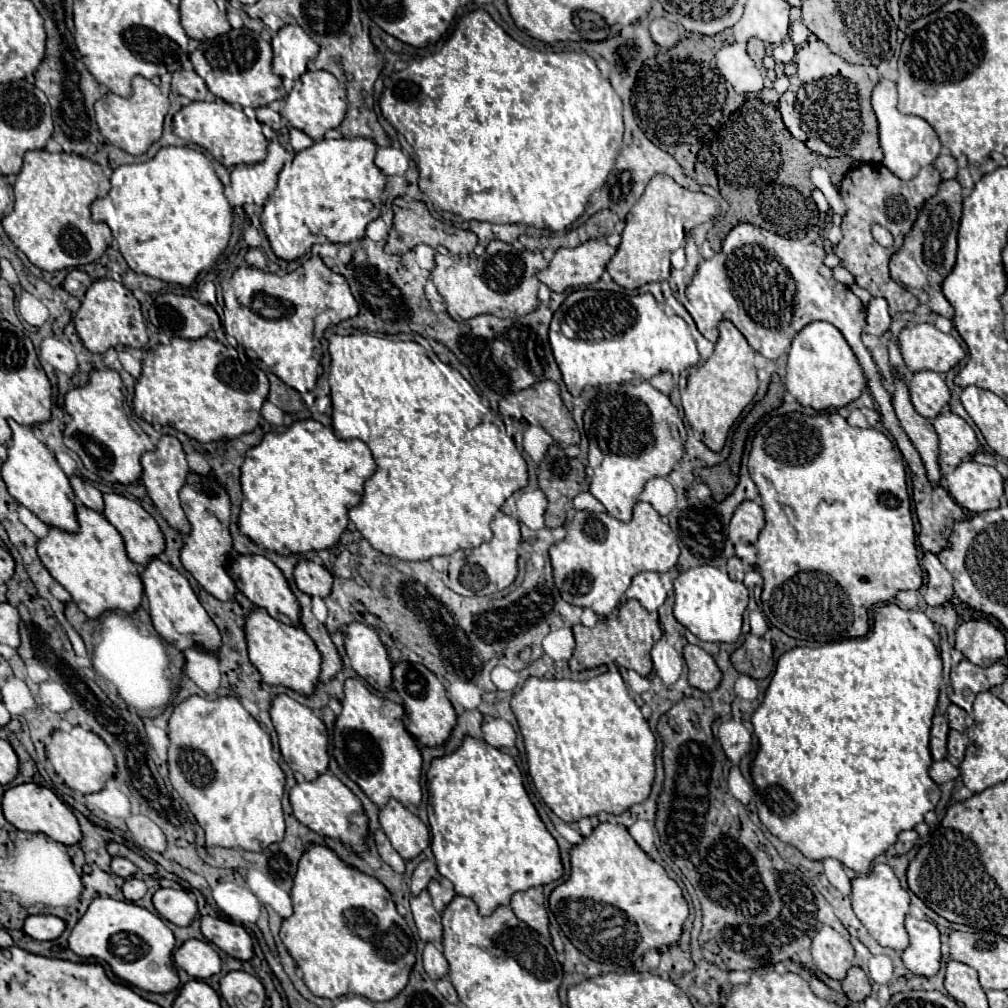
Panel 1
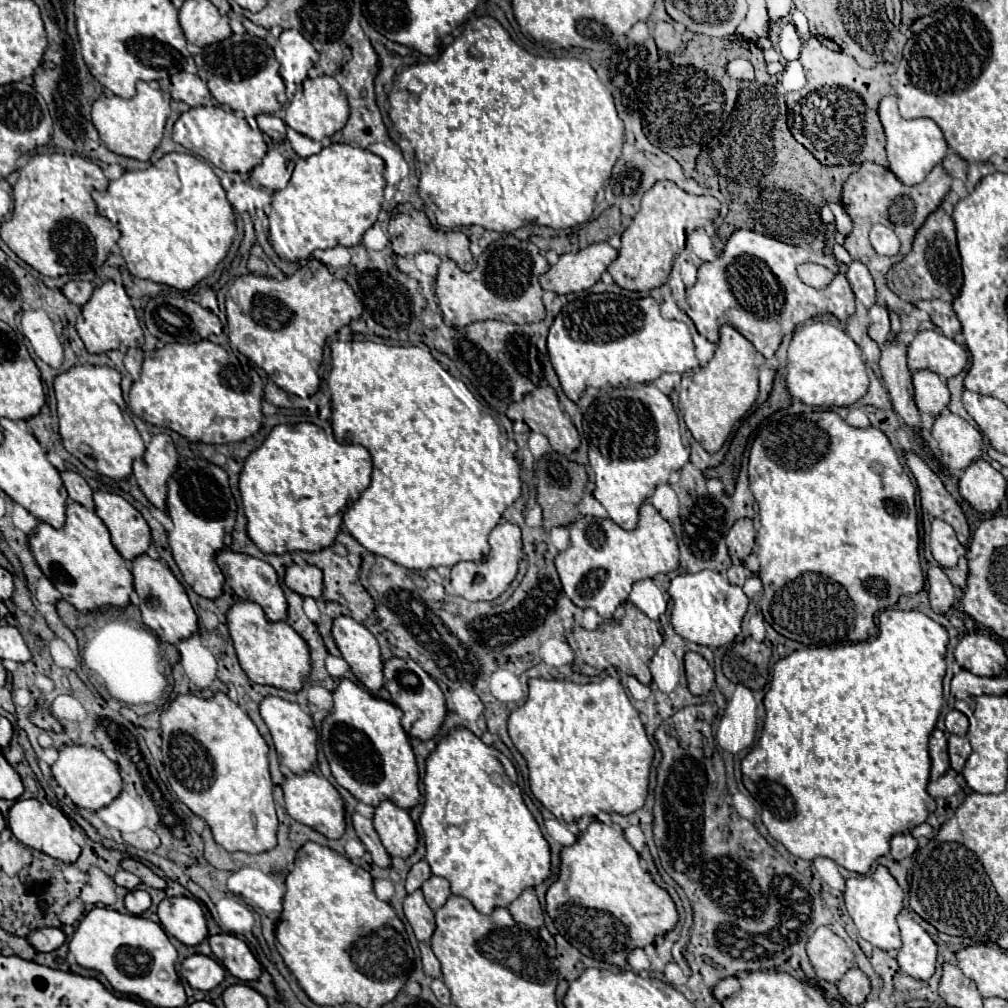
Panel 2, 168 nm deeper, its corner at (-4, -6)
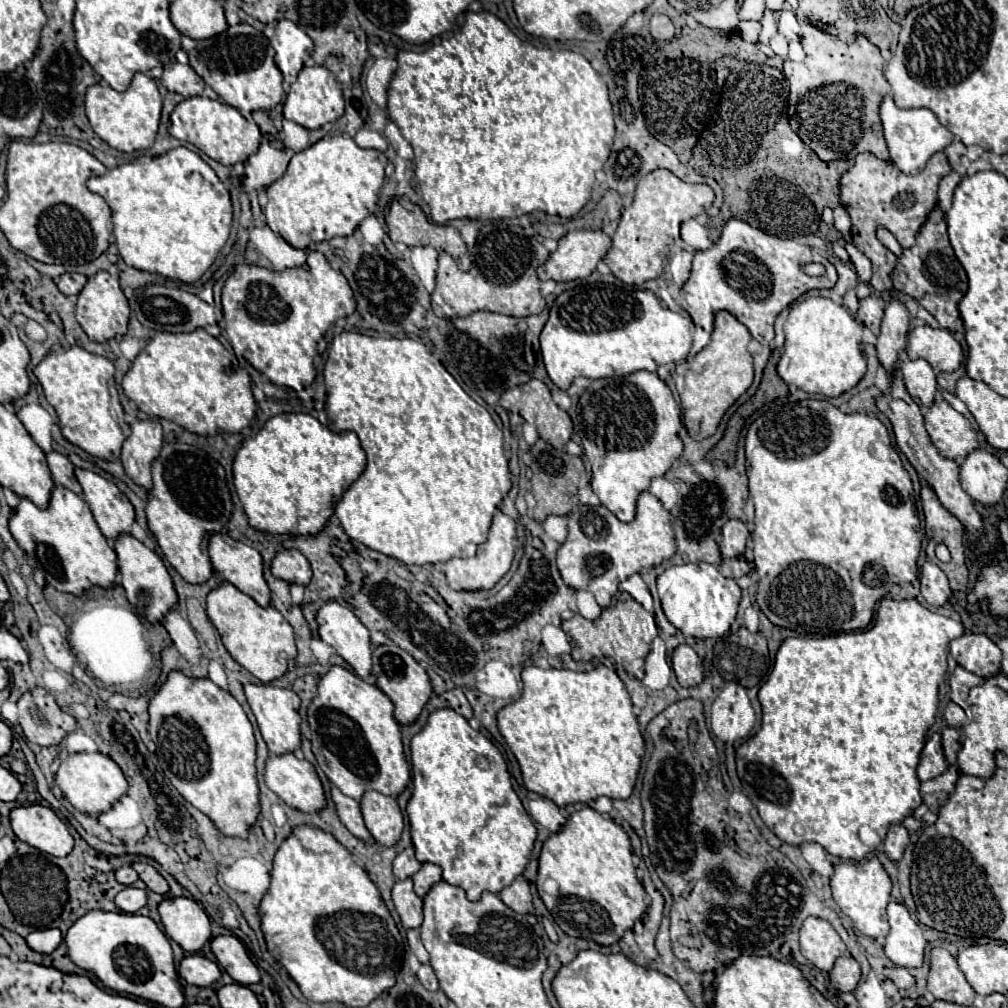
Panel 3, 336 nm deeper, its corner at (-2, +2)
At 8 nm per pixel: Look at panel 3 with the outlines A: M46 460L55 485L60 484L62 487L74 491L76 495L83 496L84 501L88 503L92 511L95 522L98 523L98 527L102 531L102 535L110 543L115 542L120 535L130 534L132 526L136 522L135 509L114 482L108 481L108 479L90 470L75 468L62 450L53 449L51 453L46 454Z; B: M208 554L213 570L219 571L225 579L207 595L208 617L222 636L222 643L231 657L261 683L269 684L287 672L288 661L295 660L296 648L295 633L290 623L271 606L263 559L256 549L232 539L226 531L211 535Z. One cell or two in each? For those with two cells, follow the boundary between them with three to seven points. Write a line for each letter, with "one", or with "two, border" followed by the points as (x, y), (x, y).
A: two, border (75, 468), (74, 474), (81, 486), (83, 495)
B: two, border (225, 582), (231, 582), (238, 589), (251, 596), (261, 606), (270, 606)

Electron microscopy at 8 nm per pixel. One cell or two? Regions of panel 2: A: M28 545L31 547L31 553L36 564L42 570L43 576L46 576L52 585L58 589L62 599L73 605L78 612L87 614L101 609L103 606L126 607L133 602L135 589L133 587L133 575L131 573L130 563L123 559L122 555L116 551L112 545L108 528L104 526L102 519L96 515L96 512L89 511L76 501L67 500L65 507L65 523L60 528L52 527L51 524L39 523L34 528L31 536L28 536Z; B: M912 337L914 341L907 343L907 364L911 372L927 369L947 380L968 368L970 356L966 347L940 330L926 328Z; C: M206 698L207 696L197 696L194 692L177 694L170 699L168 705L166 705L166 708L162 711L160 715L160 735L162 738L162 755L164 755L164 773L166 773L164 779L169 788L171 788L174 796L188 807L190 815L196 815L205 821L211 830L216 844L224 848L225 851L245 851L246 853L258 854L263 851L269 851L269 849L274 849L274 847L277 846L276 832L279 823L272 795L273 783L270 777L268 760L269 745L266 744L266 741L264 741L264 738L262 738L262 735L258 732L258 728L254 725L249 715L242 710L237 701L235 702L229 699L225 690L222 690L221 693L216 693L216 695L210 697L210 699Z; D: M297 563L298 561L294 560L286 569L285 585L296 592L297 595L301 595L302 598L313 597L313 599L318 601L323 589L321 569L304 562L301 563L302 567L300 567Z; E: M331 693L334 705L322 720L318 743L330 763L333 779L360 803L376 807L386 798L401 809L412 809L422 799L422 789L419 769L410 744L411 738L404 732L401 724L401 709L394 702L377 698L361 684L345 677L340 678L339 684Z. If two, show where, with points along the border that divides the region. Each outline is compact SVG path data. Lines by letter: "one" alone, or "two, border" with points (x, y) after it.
A: one
B: one
C: one
D: one
E: one

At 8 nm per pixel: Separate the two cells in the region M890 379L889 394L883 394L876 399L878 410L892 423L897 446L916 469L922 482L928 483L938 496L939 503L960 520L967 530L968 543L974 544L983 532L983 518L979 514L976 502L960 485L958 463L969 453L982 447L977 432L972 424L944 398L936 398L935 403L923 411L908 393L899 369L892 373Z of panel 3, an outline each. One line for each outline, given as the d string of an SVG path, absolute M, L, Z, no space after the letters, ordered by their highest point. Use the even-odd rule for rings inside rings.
M896 369L890 379L891 390L889 394L883 394L879 396L879 399L876 399L878 410L885 417L888 417L887 419L892 423L897 446L908 458L913 468L916 469L922 482L928 483L938 496L939 503L942 503L943 507L946 507L946 510L950 511L950 514L960 520L960 523L967 530L968 543L974 544L983 532L983 518L979 514L976 502L970 498L970 495L960 485L958 462L940 456L940 452L936 449L930 439L930 435L928 435L928 431L926 431L923 416L924 411L911 398L910 393L908 393L902 372Z
M936 398L935 403L924 411L923 416L926 431L928 431L931 441L940 452L941 457L960 463L969 453L982 447L972 424L944 398Z

